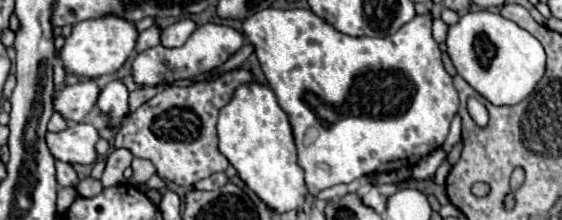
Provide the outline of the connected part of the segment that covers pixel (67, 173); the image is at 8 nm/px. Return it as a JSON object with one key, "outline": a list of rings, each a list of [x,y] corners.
{"outline":[[[56,161],[56,175],[58,175],[58,179],[78,179],[74,167],[64,161]]]}

